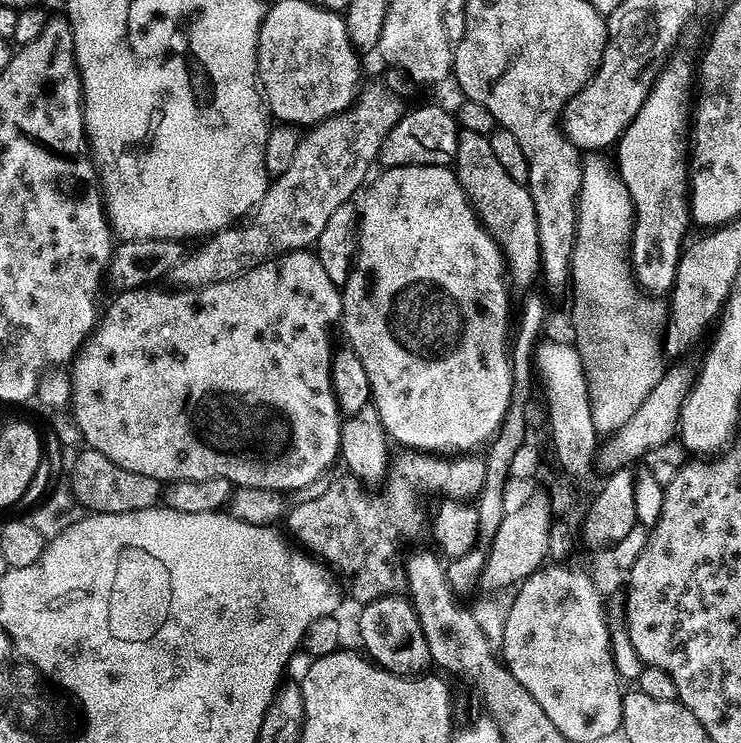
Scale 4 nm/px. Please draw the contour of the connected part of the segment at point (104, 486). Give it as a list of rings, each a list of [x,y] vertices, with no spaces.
[[[87,446],[79,449],[70,473],[71,498],[88,514],[130,514],[155,508],[162,500],[161,481],[150,478],[150,474],[134,474],[134,470],[122,470],[122,466],[110,462],[110,458]]]

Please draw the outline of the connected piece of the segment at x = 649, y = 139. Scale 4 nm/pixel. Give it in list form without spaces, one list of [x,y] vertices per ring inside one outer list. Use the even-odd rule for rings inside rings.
[[[678,61],[676,68],[662,67],[638,114],[628,123],[614,148],[616,151],[614,160],[618,165],[620,184],[624,185],[630,194],[634,209],[631,248],[640,248],[640,256],[631,256],[632,260],[640,260],[640,264],[632,264],[632,270],[635,273],[636,283],[649,293],[653,288],[661,288],[660,284],[674,284],[676,266],[682,255],[680,243],[688,232],[688,222],[690,223],[690,106],[688,110],[688,103],[692,104],[693,100],[694,78],[692,82],[692,72],[688,69],[687,62]],[[648,256],[652,256],[656,264],[644,264]]]

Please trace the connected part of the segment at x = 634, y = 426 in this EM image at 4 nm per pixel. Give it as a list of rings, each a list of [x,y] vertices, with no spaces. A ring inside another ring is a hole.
[[[671,365],[665,369],[659,383],[644,398],[636,412],[601,445],[601,448],[606,451],[606,462],[615,464],[617,469],[623,469],[630,464],[628,463],[630,460],[644,455],[646,450],[652,450],[666,443],[670,435],[673,437],[679,425],[681,406],[684,405],[693,379],[693,371],[689,371],[684,366],[672,367]]]

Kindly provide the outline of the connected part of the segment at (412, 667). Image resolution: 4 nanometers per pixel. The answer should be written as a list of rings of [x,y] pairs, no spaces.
[[[384,597],[366,605],[354,598],[341,599],[334,613],[338,622],[338,638],[340,646],[348,650],[359,647],[361,640],[365,648],[363,651],[377,667],[394,676],[414,678],[429,669],[431,656],[423,637],[419,635],[417,616],[411,603],[400,598]]]

